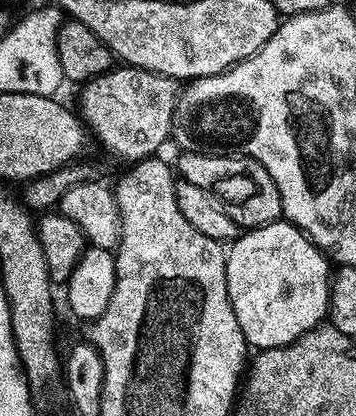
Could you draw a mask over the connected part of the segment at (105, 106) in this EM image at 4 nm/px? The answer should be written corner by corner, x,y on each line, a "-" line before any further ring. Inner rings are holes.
118,66
106,75
89,81
81,92
81,119
91,129
98,128
99,142
112,155
129,162
148,160
157,157
166,139
171,139
174,111
178,109
180,95
179,81
157,76
148,70

